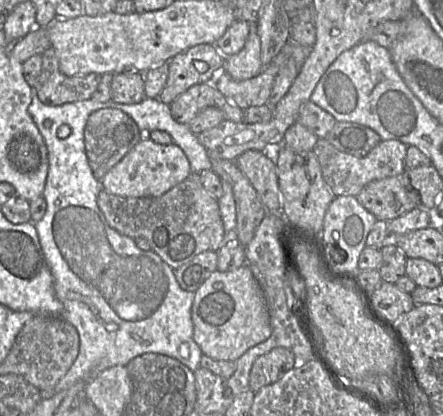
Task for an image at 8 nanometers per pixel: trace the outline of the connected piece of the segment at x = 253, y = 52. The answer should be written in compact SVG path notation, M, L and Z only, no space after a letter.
M257 22L250 23L250 31L244 47L238 53L225 57L223 70L235 80L255 77L263 69L260 52L261 42L257 33Z

